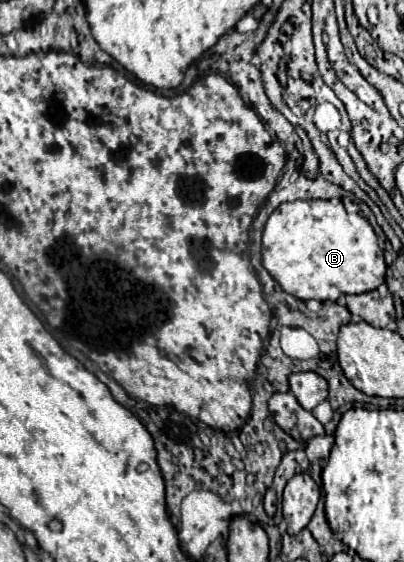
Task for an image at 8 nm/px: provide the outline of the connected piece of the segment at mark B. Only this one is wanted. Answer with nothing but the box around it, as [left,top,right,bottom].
[262,201,386,301]

